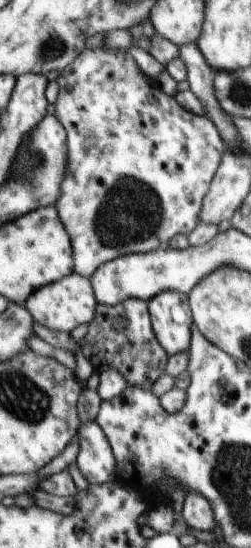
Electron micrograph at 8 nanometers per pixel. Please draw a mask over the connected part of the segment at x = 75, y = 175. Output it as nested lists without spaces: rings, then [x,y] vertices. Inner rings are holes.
[[[105,45],[96,49],[86,48],[73,64],[60,73],[58,79],[62,85],[62,91],[58,103],[55,105],[57,108],[55,114],[61,118],[62,123],[69,130],[70,162],[68,163],[68,175],[66,175],[62,189],[62,197],[57,205],[61,211],[62,221],[65,221],[73,238],[75,271],[92,279],[94,273],[110,261],[120,259],[125,255],[150,252],[160,247],[166,247],[170,239],[176,235],[187,236],[192,232],[200,220],[204,196],[208,193],[212,178],[220,167],[222,153],[225,152],[225,142],[217,125],[214,125],[208,116],[186,111],[186,108],[177,101],[175,96],[166,95],[154,83],[150,83],[138,71],[138,61],[134,59],[134,55],[128,53],[126,48],[112,49]]]

